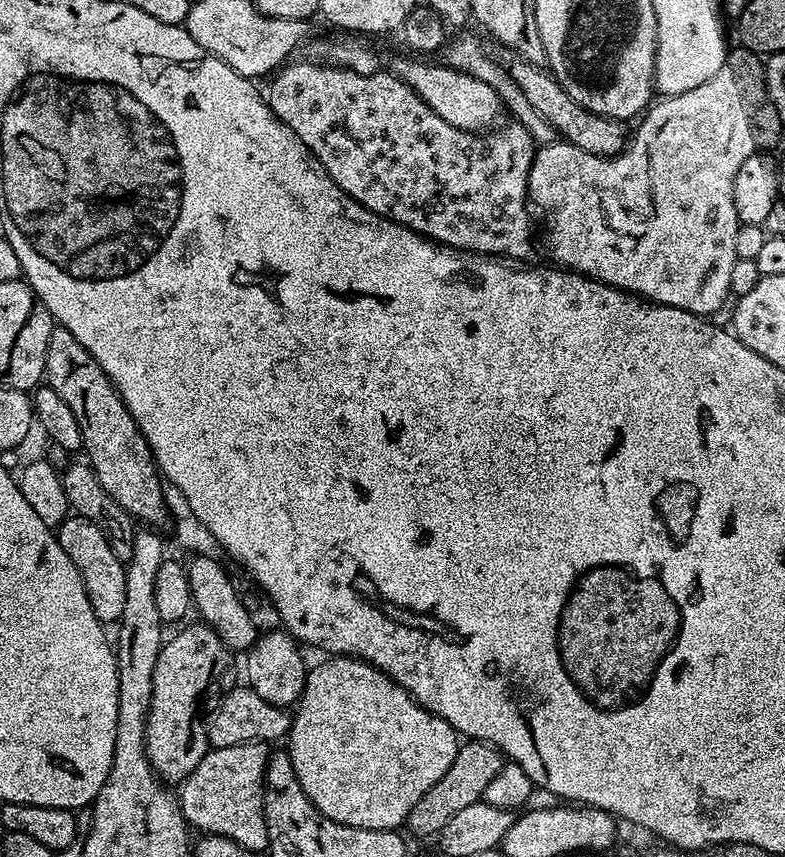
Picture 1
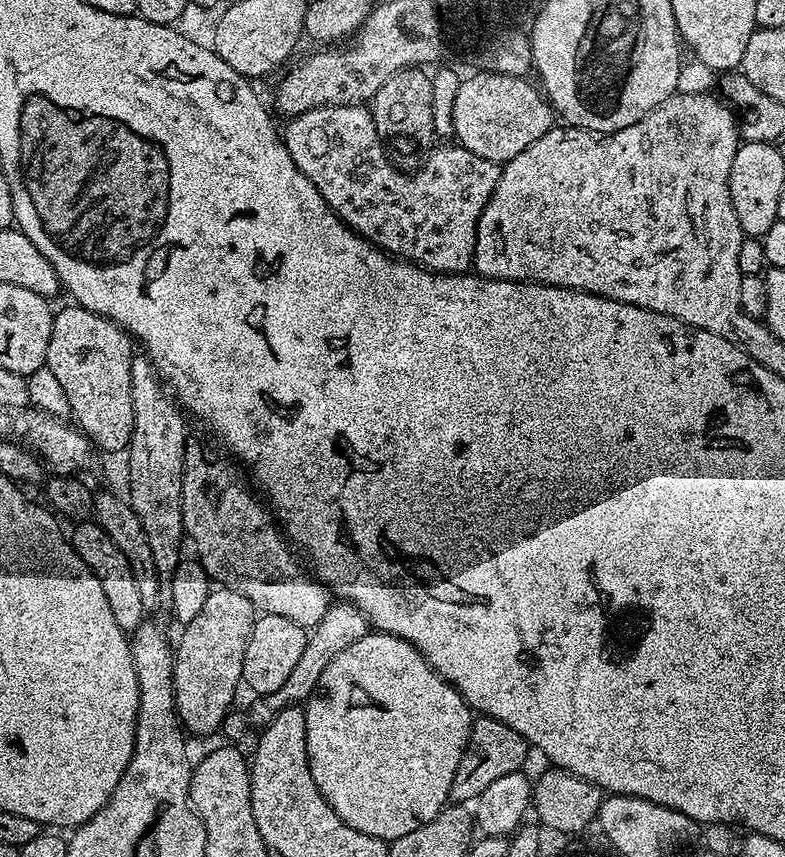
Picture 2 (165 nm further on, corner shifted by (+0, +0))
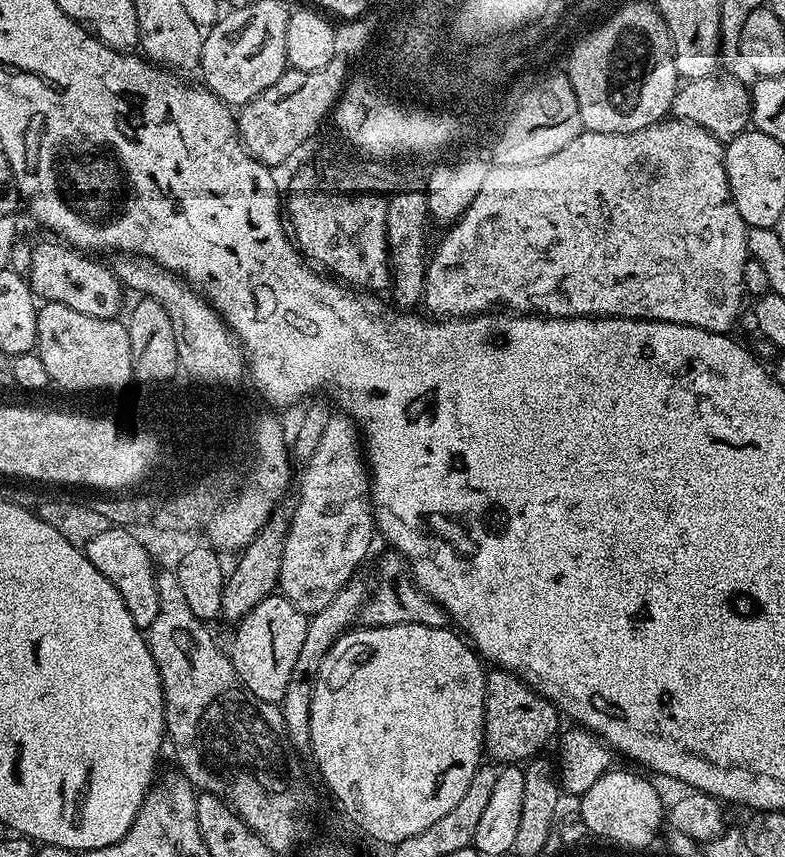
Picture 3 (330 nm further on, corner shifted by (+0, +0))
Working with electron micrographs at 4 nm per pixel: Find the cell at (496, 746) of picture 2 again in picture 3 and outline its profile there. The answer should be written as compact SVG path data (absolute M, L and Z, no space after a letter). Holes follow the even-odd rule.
M503 670L487 673L484 682L484 752L492 755L500 766L516 766L533 759L561 731L561 713L539 696L529 684L523 684L514 674Z

